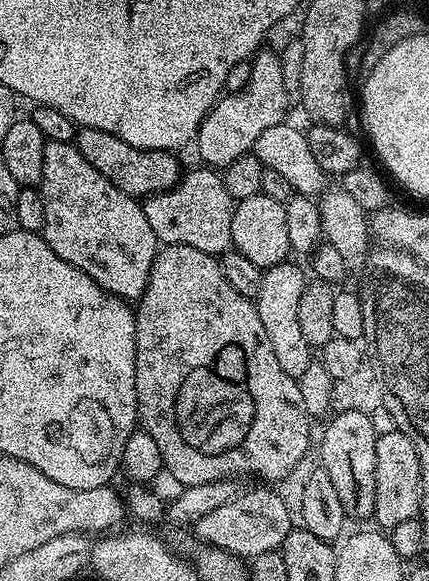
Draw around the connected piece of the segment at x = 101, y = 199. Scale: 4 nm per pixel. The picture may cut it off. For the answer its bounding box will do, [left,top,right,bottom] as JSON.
[40,142,160,300]

